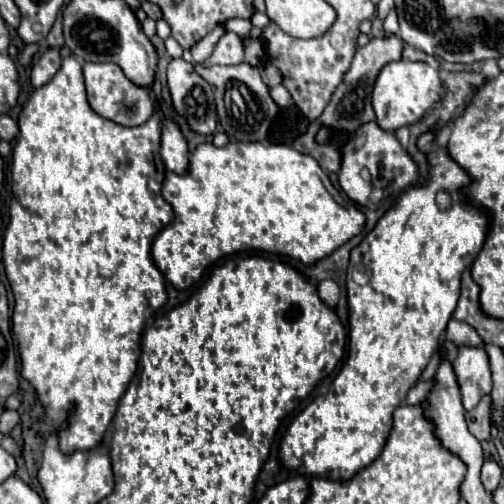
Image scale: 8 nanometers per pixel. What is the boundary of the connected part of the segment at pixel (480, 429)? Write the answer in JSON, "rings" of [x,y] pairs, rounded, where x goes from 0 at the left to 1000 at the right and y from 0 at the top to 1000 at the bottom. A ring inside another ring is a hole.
{"rings":[[[960,784],[956,796],[952,796],[937,815],[925,819],[929,855],[933,855],[948,875],[972,871],[972,835],[968,835],[972,804],[976,804],[976,788],[972,788],[972,784]]]}

